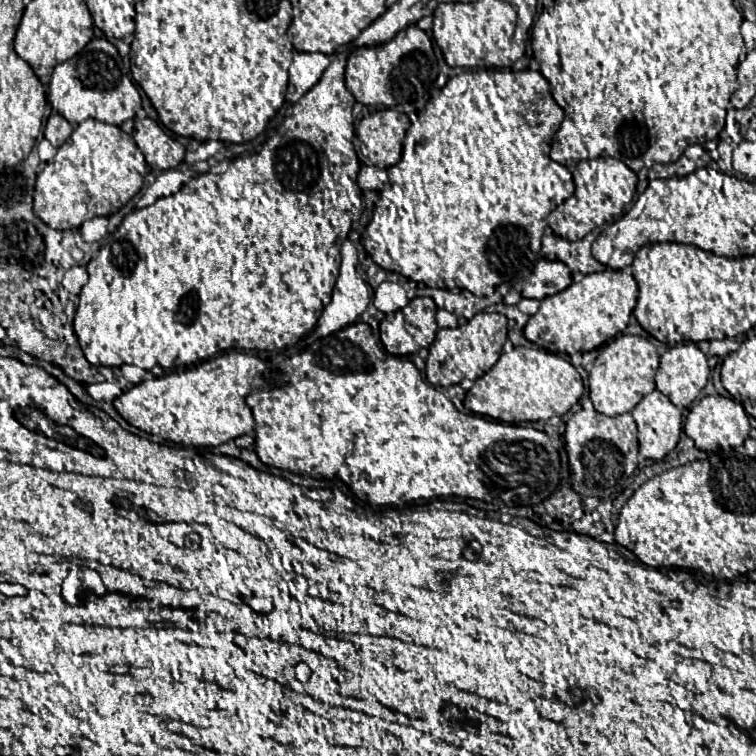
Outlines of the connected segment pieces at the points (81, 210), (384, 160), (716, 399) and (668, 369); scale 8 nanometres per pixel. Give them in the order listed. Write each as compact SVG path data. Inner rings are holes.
M91 118L83 120L37 176L35 212L47 226L61 230L79 228L95 216L111 216L141 188L139 166L147 166L145 156L127 132Z
M393 107L367 113L355 124L358 138L367 146L369 160L381 170L387 170L401 158L401 140L407 128L407 114Z
M703 396L691 410L687 422L685 422L685 434L695 442L695 448L699 450L715 450L715 448L729 448L729 446L741 446L745 438L749 436L749 418L739 402L725 396Z
M681 342L661 354L655 384L677 408L693 402L709 380L707 356L695 342Z

